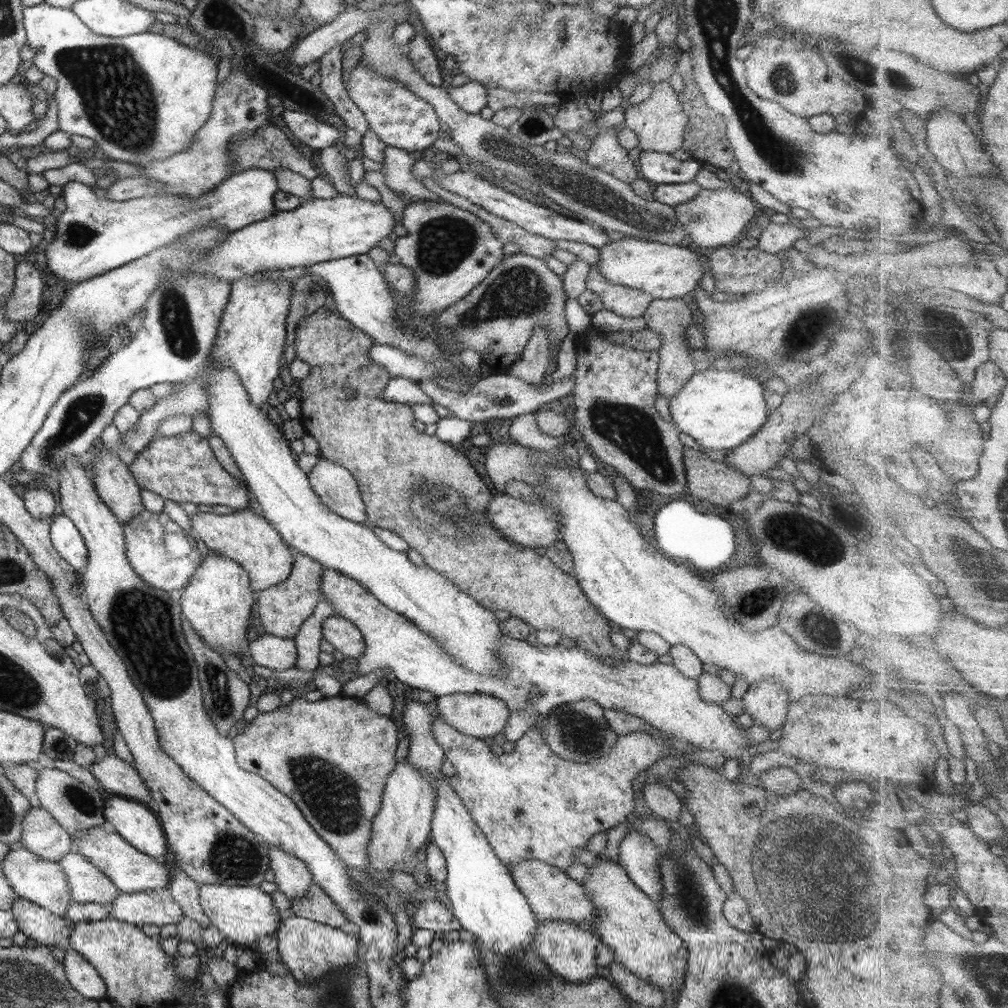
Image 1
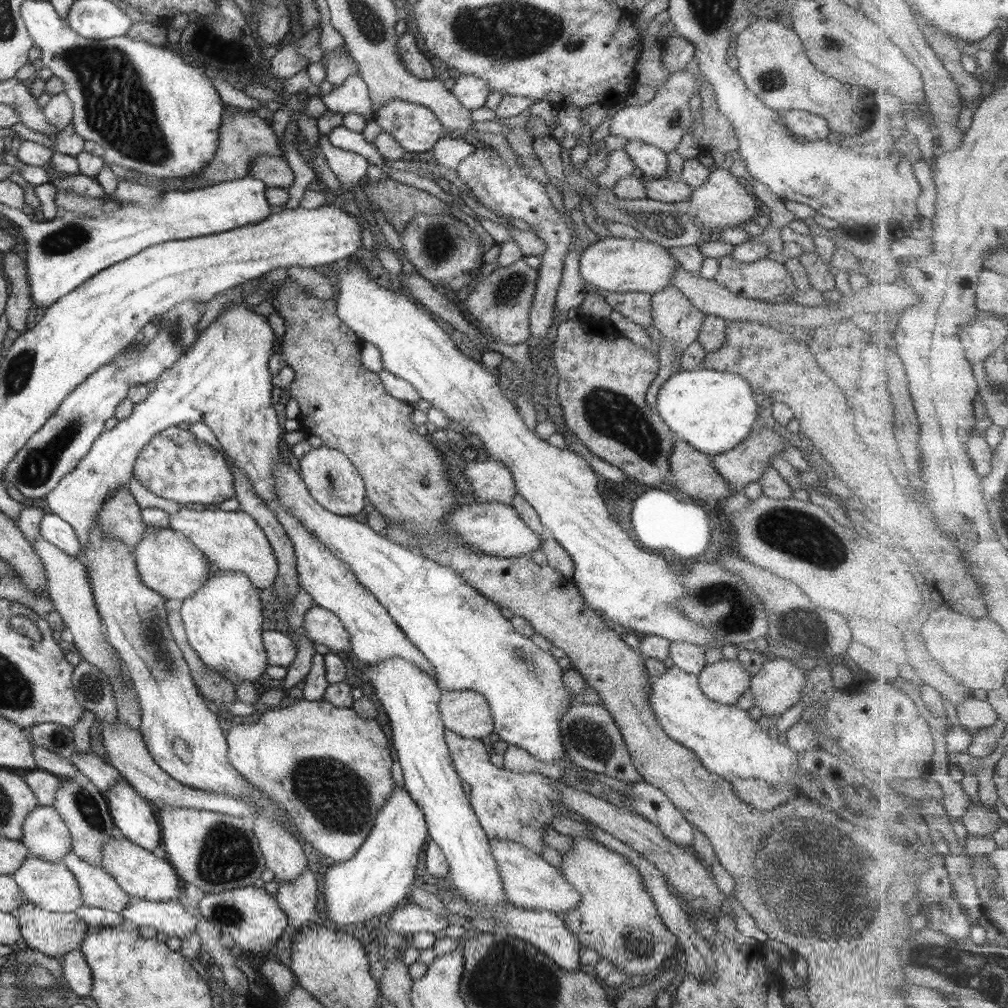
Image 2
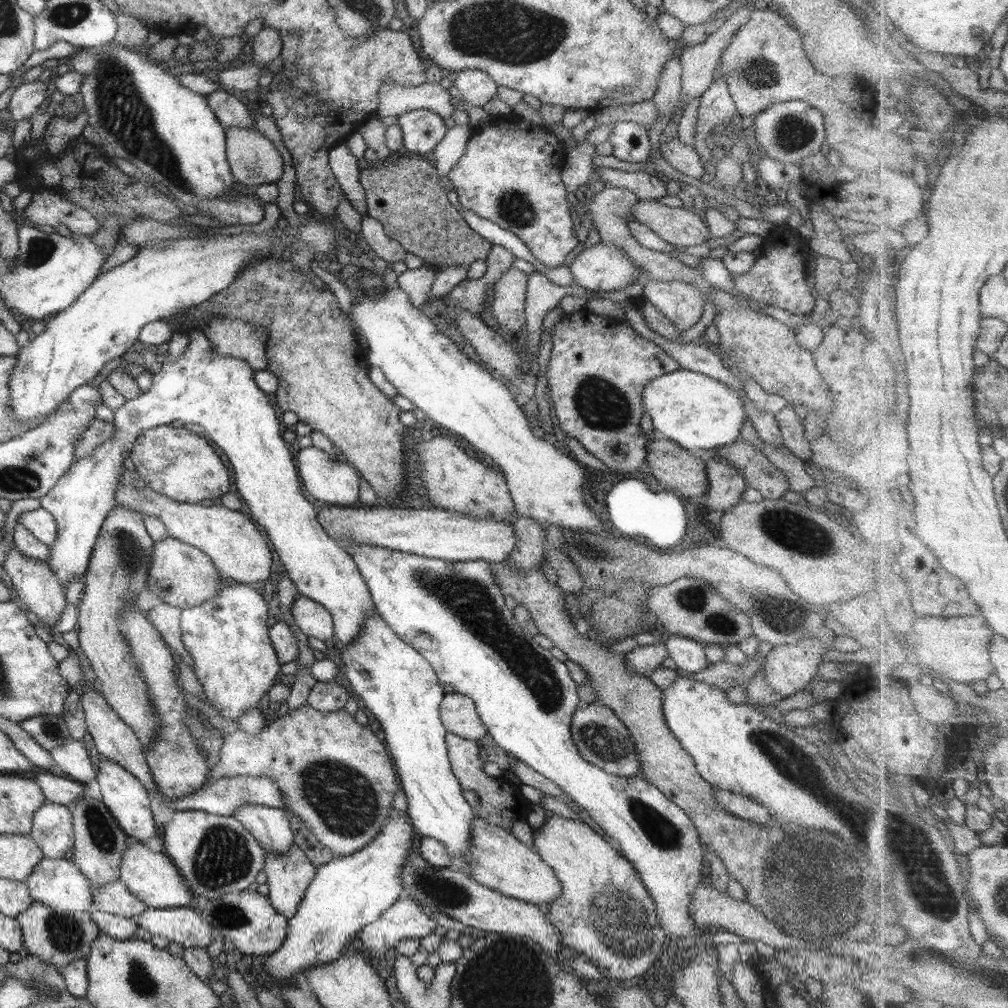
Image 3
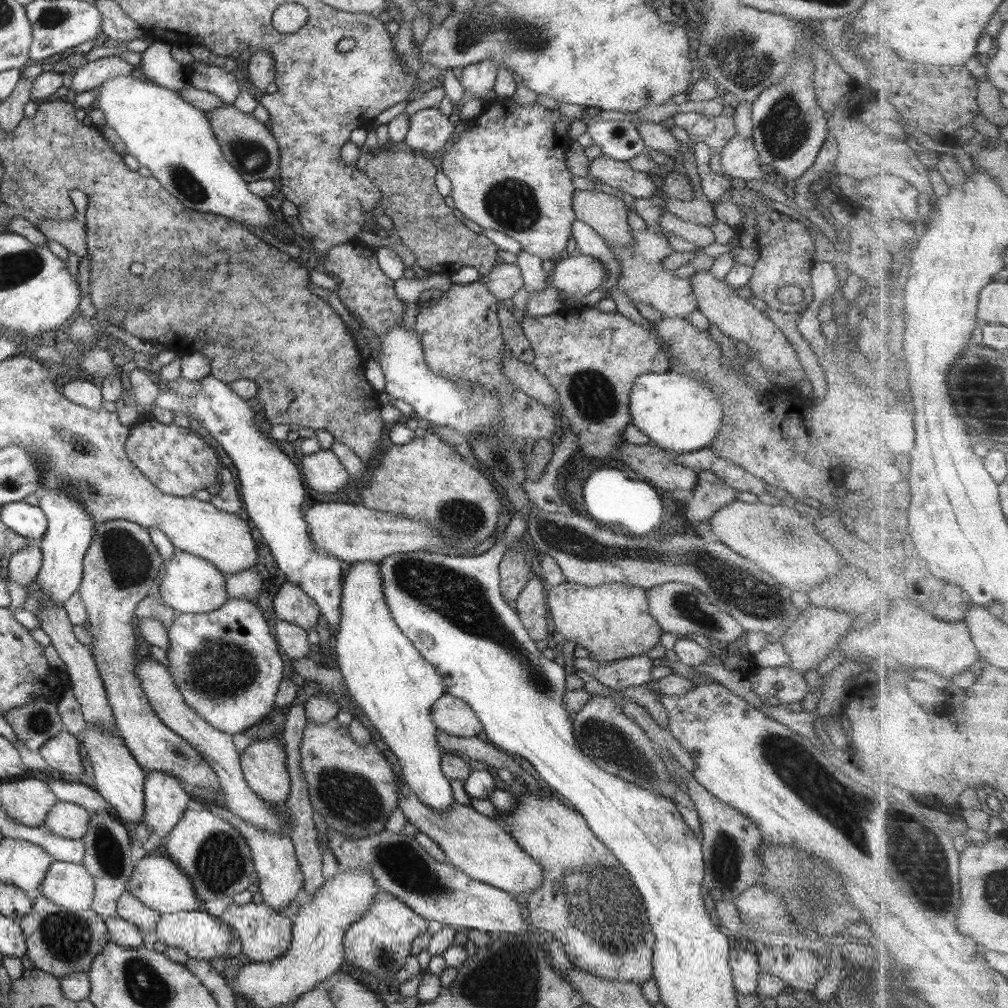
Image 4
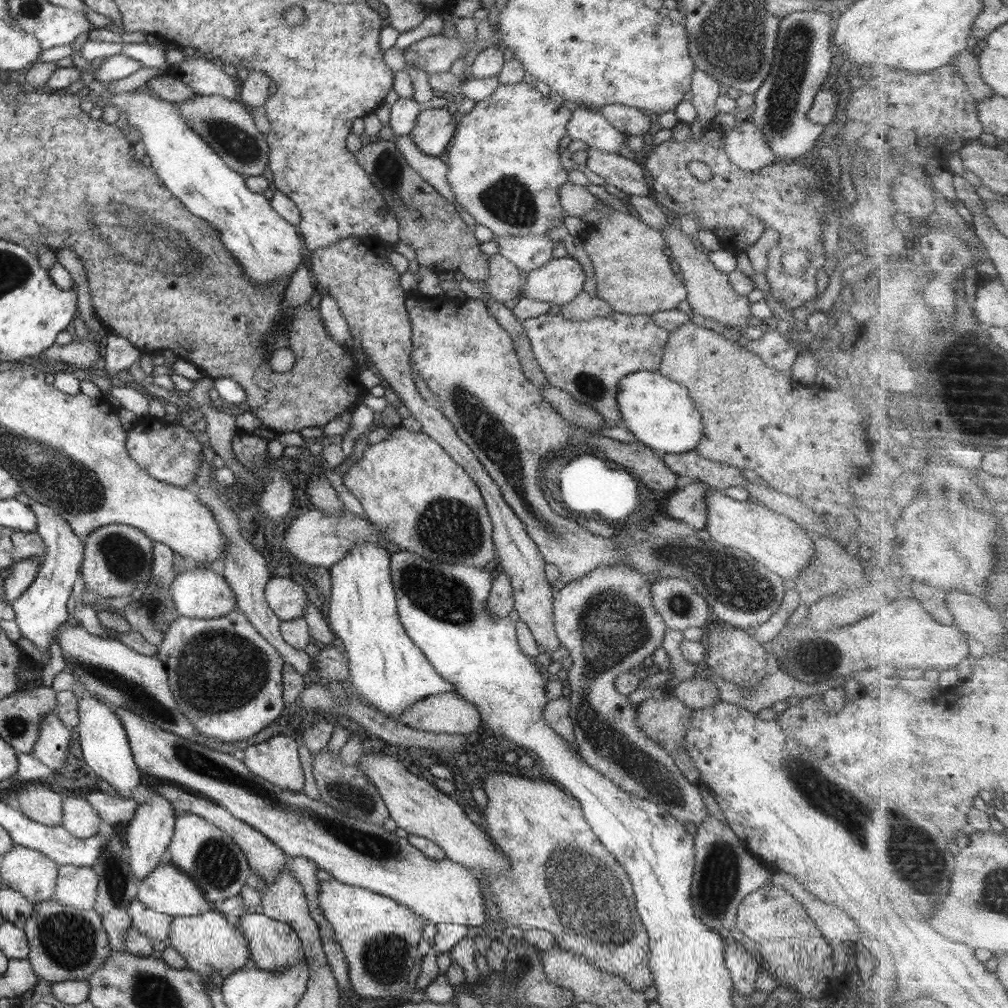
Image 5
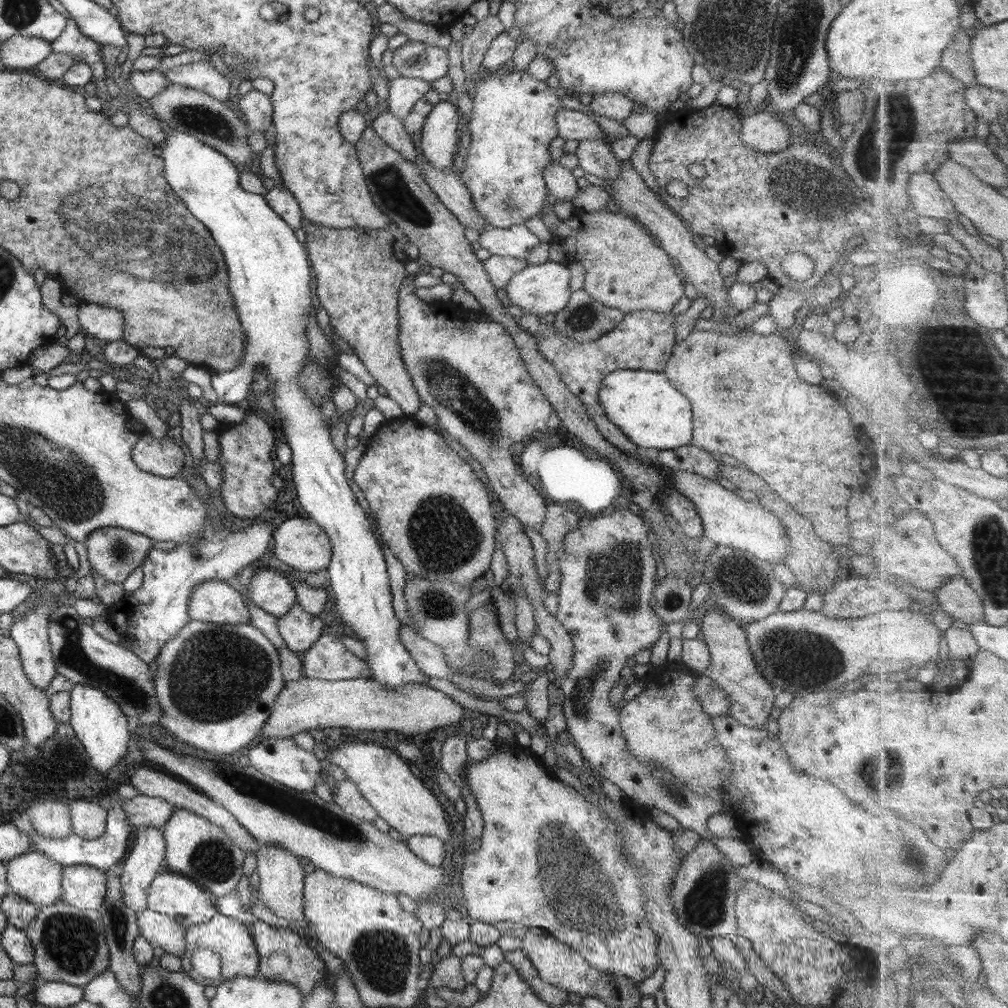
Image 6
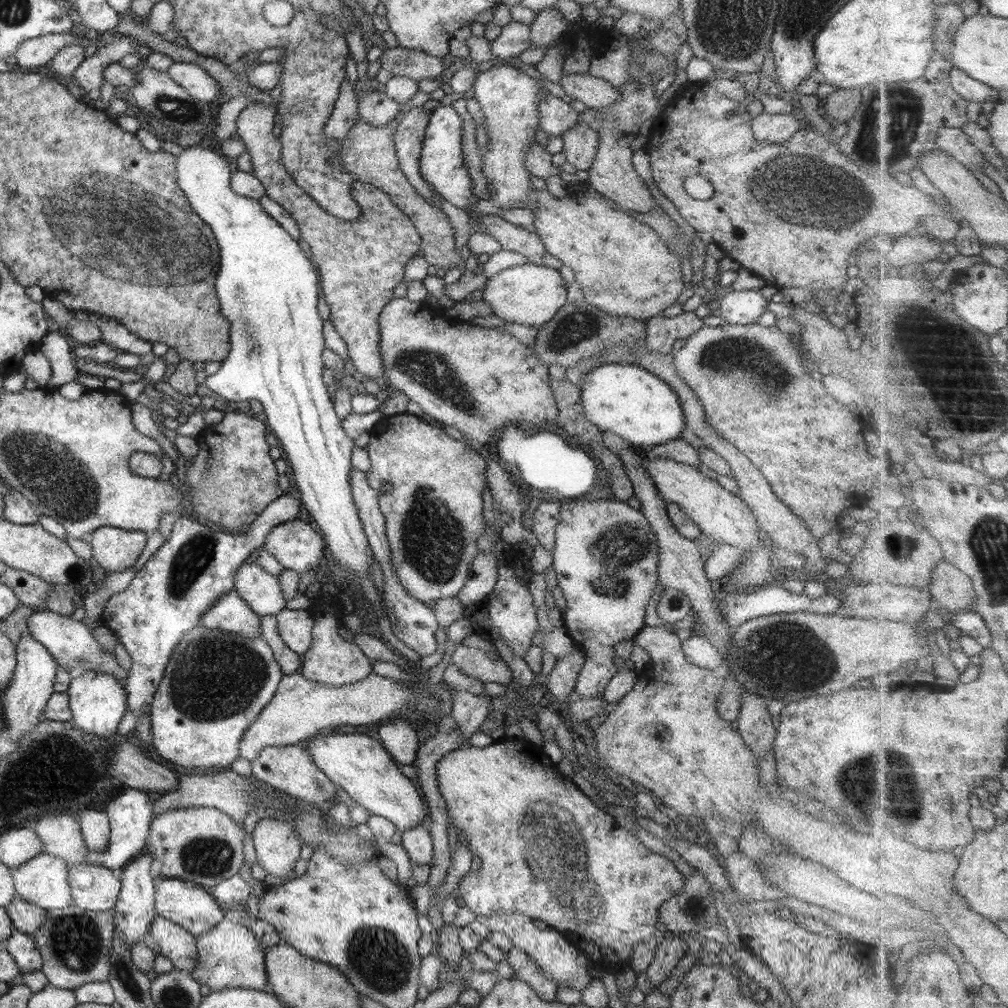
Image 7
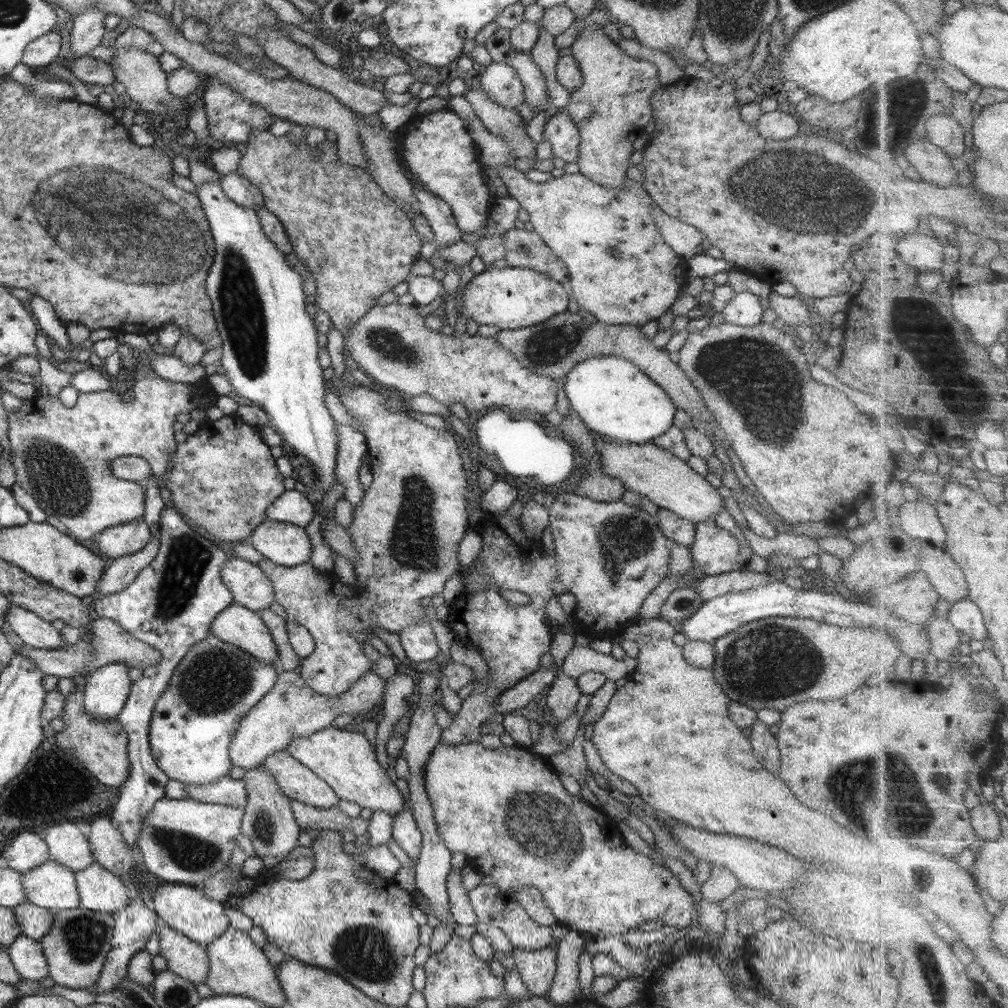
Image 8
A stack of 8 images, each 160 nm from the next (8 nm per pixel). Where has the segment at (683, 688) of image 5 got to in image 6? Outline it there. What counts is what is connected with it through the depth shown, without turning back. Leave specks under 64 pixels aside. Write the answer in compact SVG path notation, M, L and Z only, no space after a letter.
M704 675L695 679L692 691L703 707L703 712L710 718L728 715L730 700L724 691L710 678Z

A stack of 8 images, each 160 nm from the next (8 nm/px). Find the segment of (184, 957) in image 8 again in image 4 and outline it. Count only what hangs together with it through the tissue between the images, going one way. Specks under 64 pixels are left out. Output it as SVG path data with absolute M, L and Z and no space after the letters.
M126 892L117 899L115 914L122 920L136 926L141 932L154 931L160 914L141 905L139 900L135 899L131 893Z

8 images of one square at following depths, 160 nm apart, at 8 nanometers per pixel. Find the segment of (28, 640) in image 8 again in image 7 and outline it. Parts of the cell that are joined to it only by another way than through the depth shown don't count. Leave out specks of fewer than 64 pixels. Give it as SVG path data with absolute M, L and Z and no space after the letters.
M43 610L31 613L26 618L25 626L28 635L46 648L58 667L63 667L72 675L83 671L93 671L113 675L119 682L124 682L127 676L125 669L117 667L112 653L102 650L91 636L90 630L81 621L71 619L70 615Z

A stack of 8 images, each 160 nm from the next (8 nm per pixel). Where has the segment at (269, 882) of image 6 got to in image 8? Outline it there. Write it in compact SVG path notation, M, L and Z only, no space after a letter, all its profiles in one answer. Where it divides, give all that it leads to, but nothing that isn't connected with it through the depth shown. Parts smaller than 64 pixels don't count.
M261 765L243 774L246 801L239 830L249 838L257 856L286 856L295 846L300 828L294 819L290 800L267 769Z

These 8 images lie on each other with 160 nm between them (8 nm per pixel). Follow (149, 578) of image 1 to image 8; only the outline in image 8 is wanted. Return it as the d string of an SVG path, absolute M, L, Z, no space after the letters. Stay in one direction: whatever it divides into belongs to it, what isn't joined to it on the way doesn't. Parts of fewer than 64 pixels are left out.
M234 601L211 621L210 634L254 656L259 662L277 665L275 643L258 613Z

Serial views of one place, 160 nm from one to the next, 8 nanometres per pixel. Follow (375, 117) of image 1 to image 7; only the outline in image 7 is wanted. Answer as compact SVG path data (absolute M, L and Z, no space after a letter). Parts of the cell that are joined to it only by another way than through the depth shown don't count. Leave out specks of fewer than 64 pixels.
M447 100L431 111L418 158L420 177L445 202L464 210L466 206L470 206L473 194L471 192L471 179L469 179L465 163L461 159L461 117L453 111L453 107Z

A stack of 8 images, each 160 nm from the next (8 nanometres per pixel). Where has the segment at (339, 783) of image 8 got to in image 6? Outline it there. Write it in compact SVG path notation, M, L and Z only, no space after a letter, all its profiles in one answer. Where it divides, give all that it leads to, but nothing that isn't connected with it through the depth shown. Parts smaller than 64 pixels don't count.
M367 740L361 742L346 741L335 748L331 747L331 750L326 753L326 758L330 766L338 766L343 771L346 779L355 785L357 792L373 807L376 816L385 820L390 828L399 832L403 843L410 836L415 835L434 836L440 838L442 842L449 840L449 819L443 812L439 801L435 799L431 791L423 786L422 781L409 771L407 764L398 755L387 749L387 746L381 748L381 746L371 743L371 741L367 742Z

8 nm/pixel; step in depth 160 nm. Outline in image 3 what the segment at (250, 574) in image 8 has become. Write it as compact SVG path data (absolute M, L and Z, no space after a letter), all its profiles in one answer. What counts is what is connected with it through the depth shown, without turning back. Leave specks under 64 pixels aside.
M295 595L290 606L290 615L305 636L329 642L334 640L331 615L306 596Z

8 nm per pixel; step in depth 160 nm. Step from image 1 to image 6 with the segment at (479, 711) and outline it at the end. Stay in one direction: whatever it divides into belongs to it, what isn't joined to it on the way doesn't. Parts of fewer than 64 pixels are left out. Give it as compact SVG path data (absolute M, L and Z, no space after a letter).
M301 676L297 680L285 681L278 695L257 734L259 740L265 737L281 740L309 728L391 730L403 736L415 735L441 726L454 726L466 711L443 692L425 683L385 688L373 678L328 681Z

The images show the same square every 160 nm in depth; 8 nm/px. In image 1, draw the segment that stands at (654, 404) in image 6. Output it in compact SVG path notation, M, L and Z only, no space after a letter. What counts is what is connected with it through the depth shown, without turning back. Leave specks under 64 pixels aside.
M700 367L670 398L668 407L671 424L677 428L678 433L689 435L704 450L729 452L749 440L767 420L768 412L765 410L765 401L763 401L762 384L762 381L745 375L741 370L716 371L713 368Z

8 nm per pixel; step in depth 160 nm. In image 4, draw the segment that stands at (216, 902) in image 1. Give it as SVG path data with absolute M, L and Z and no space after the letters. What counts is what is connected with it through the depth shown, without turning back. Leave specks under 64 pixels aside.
M229 902L228 906L216 918L223 924L237 932L241 944L241 953L245 954L252 963L263 963L264 961L277 959L287 949L291 943L291 920L289 917L281 916L279 912L269 908L264 903L261 904L243 904L242 906L234 905Z

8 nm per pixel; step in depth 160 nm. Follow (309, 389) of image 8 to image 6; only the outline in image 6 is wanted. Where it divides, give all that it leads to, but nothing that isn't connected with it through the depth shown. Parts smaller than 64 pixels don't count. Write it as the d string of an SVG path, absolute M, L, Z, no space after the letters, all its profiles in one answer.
M164 129L164 131L166 138L160 145L162 150L160 156L164 160L164 177L171 190L194 216L193 218L203 224L220 248L226 266L227 290L234 302L234 309L245 337L240 361L231 370L210 373L210 385L215 391L217 401L233 405L247 398L256 370L258 368L264 370L272 387L273 408L281 417L281 424L277 429L278 438L291 449L291 473L297 500L303 510L309 514L309 518L322 528L330 541L331 558L326 569L329 574L332 602L335 604L333 616L341 620L340 626L346 628L348 635L355 635L362 642L366 652L363 661L371 671L370 678L375 679L385 688L397 688L407 683L427 684L424 674L420 673L398 639L397 629L400 624L391 606L385 559L369 527L366 514L347 486L343 456L331 442L329 425L323 420L319 407L312 403L298 383L308 358L309 343L303 330L309 320L310 308L316 305L306 248L295 239L294 231L269 208L260 194L245 192L239 186L239 169L226 156L199 142L194 136L176 130Z

